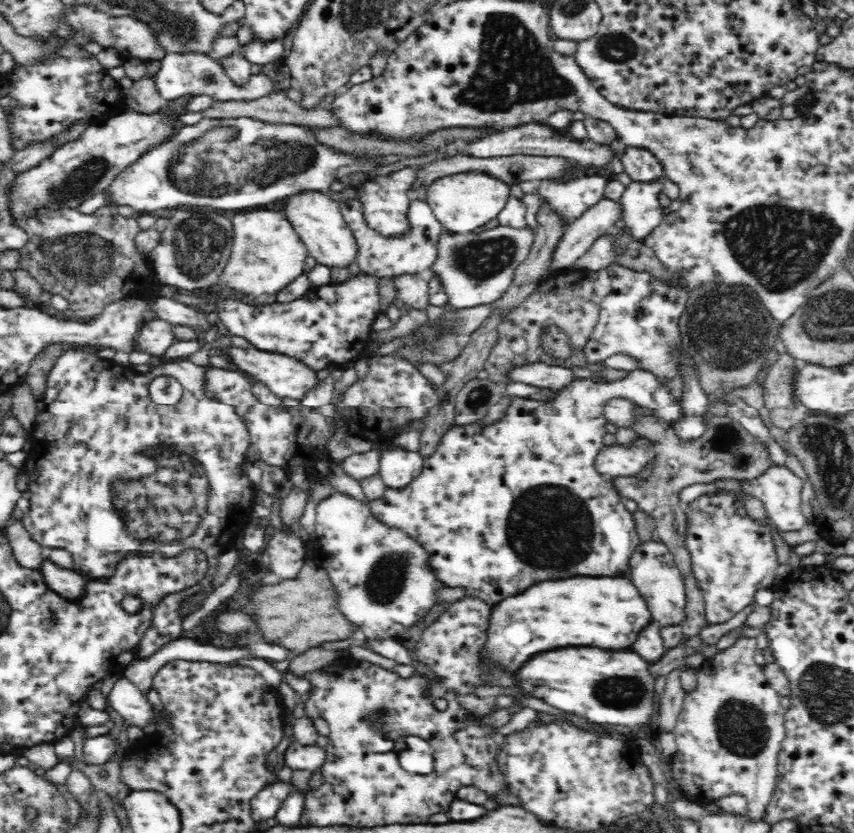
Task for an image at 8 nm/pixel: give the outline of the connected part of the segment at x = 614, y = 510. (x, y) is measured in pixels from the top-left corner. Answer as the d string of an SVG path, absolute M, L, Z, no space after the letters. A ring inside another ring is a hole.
M640 368L629 372L628 376L619 380L592 380L580 379L574 382L568 389L562 390L557 396L547 402L530 400L530 398L512 397L504 418L500 422L482 428L470 423L462 426L452 426L444 434L442 442L438 444L438 450L433 456L424 460L422 472L401 489L386 487L384 494L376 500L369 501L370 509L374 515L390 525L401 526L408 533L413 534L426 546L432 557L432 566L437 570L438 577L446 586L466 586L466 594L478 595L489 605L498 602L502 594L510 594L522 586L530 586L534 582L546 580L546 578L570 578L570 576L625 576L629 558L634 552L634 547L640 542L638 530L634 525L634 513L624 506L626 498L618 493L617 486L610 478L595 470L595 459L604 446L604 436L608 432L610 422L604 416L605 407L615 399L625 399L640 405L642 410L651 412L655 418L660 418L666 423L673 423L684 416L681 398L677 398L668 384L664 383L654 373Z

